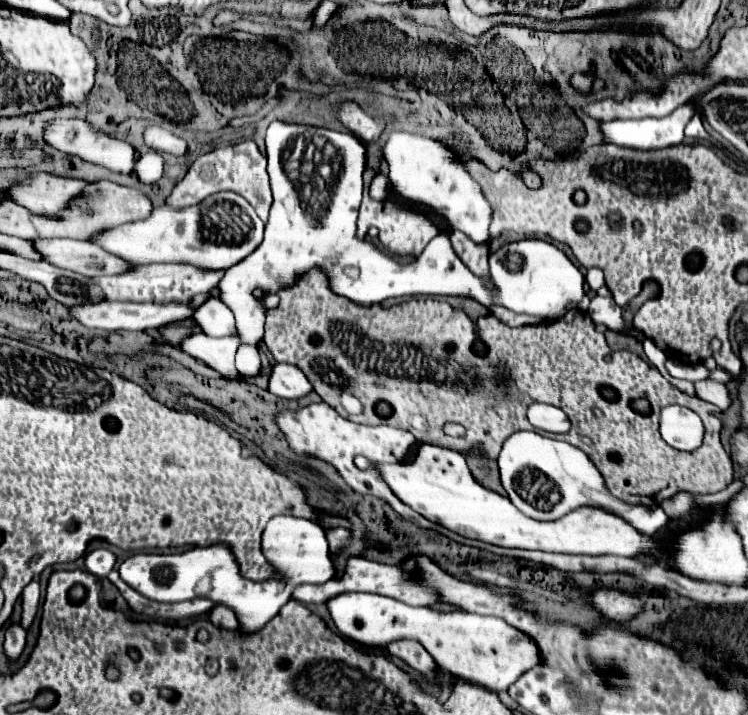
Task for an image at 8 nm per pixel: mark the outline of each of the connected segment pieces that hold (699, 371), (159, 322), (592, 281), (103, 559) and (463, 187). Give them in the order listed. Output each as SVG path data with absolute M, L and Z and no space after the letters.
M668 358L665 363L668 373L676 379L684 379L688 381L700 381L700 379L708 379L710 369L704 363L684 363L676 361L676 359Z
M104 301L104 303L96 303L96 305L88 305L88 307L76 307L76 311L72 311L72 315L86 327L94 327L94 329L146 331L146 329L160 329L160 327L166 327L172 323L182 323L186 319L194 319L194 307L190 307L188 303L178 303L178 301L170 301L170 303L112 303L112 301Z
M588 269L586 273L586 283L592 291L598 291L600 287L604 287L604 275L600 269Z
M96 549L86 557L86 567L96 577L106 577L112 571L114 563L116 563L116 557L108 549Z
M392 131L384 145L384 159L390 167L390 183L400 197L432 207L446 217L452 229L466 233L474 243L490 241L492 207L484 197L482 187L444 143L408 131Z

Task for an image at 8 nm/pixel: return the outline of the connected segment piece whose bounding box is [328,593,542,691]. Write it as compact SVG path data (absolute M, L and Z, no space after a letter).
M342 593L328 601L338 631L358 643L384 647L392 639L418 639L448 673L480 683L492 691L506 691L522 673L542 663L542 651L526 633L510 627L500 617L474 613L436 613L426 607L410 607L396 599L372 593Z

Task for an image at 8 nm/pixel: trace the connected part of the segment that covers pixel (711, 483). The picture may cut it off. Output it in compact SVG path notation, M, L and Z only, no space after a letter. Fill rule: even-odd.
M312 271L312 275L302 275L296 287L280 291L280 305L266 313L264 343L278 363L292 363L304 371L322 401L332 405L342 417L364 425L386 423L402 427L410 415L424 417L424 405L432 405L432 399L444 391L468 391L468 399L472 399L472 391L476 391L476 395L492 395L496 415L500 415L500 419L496 419L496 431L500 431L506 441L512 433L530 429L526 409L532 403L546 401L548 405L560 407L572 427L564 435L546 435L584 449L604 477L608 491L626 503L638 505L648 499L656 501L658 493L666 493L666 489L668 497L680 491L718 493L724 489L724 479L732 479L732 467L728 467L728 459L724 459L726 449L722 443L712 443L712 435L704 439L704 447L682 453L668 447L658 433L660 409L670 403L684 405L698 413L708 431L712 431L712 423L720 419L720 409L698 397L680 393L656 367L648 365L636 353L616 351L608 361L610 347L604 335L594 329L590 315L570 309L568 315L550 325L542 323L518 329L510 329L494 315L482 317L480 321L482 323L474 325L466 313L452 309L448 303L438 303L438 299L432 297L400 303L390 309L382 309L380 305L356 307L352 301L332 295L324 275ZM332 323L350 323L354 327L332 327ZM312 337L320 337L320 343L312 343ZM476 337L486 345L486 355L472 351ZM412 349L414 355L420 355L416 361L436 361L438 365L400 365L398 361L402 361L406 353L412 353ZM606 387L616 393L616 401L608 401L602 395ZM342 391L360 399L362 415L342 411ZM638 397L648 399L654 405L654 413L634 413L630 401ZM418 399L430 403L420 403L418 407ZM378 401L386 401L392 407L392 417L380 419L376 415ZM584 437L588 437L592 445L586 445L582 441Z

